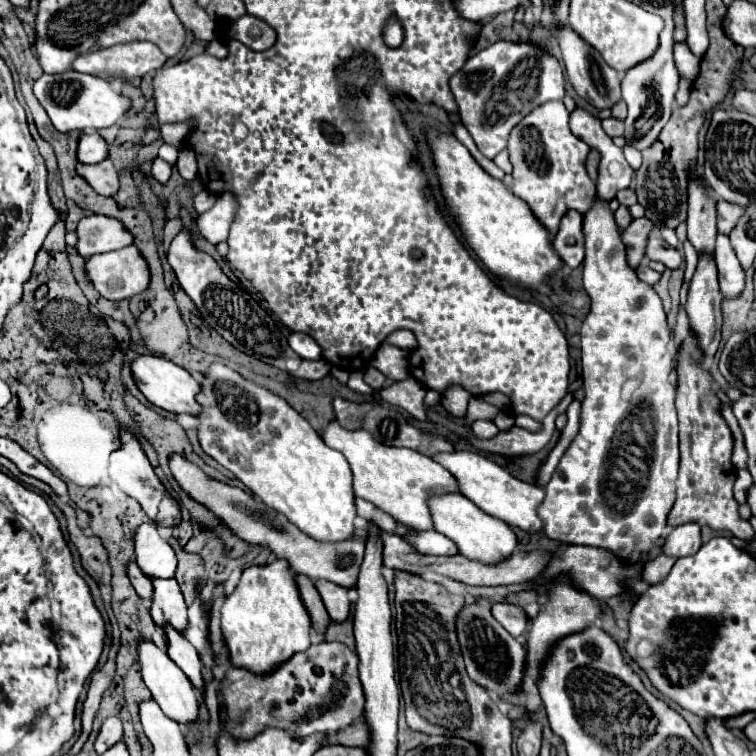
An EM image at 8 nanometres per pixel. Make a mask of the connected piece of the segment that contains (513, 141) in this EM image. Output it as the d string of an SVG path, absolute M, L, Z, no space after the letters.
M546 101L528 113L510 133L508 151L512 161L514 183L510 191L528 203L534 217L548 229L550 241L558 233L560 219L570 211L586 213L594 203L596 187L586 175L584 161L590 147L570 133L568 111L562 101Z

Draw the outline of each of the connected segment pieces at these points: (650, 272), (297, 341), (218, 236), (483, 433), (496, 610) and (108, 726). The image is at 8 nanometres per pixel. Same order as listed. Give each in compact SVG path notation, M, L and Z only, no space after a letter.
M640 263L640 265L636 267L636 275L638 275L640 281L644 281L644 283L648 283L648 285L654 285L654 283L660 281L660 273L656 273L654 269L650 269L648 263Z
M292 333L288 339L290 347L302 357L302 359L320 359L322 357L322 349L318 347L318 343L306 335L306 333Z
M226 193L226 195L218 195L216 199L216 205L202 213L196 221L198 225L198 233L210 241L212 245L218 245L220 241L226 241L228 237L228 229L232 225L232 219L234 219L234 213L236 213L236 199Z
M476 421L476 423L472 425L472 429L474 429L474 433L476 433L478 437L482 437L482 439L490 439L490 437L494 437L494 435L498 433L498 427L494 425L494 421Z
M494 603L492 605L492 615L504 625L504 629L510 633L510 635L514 635L514 637L518 637L518 635L522 635L524 631L526 631L526 627L528 627L528 619L526 619L526 613L524 613L524 609L520 607L520 605L512 605L512 603Z
M108 717L102 727L100 727L100 733L96 737L96 743L94 743L94 749L96 753L104 753L106 749L110 749L112 745L116 745L118 741L122 739L122 721L118 717Z

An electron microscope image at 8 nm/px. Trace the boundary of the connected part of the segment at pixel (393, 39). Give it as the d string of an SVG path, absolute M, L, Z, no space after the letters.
M390 17L390 21L386 23L386 29L382 29L382 37L384 37L386 45L398 47L402 43L402 25L398 25L398 21L394 21L394 17Z

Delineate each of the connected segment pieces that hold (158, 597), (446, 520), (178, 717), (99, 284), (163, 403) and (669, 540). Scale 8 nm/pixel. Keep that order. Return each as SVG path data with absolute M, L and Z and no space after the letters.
M150 577L154 585L154 597L150 601L150 615L156 625L172 623L174 629L184 631L188 627L186 603L176 579L158 579Z
M460 493L430 495L428 509L430 509L430 517L434 521L434 531L452 539L458 545L460 555L464 555L468 559L494 565L494 563L500 563L502 559L506 559L518 545L514 531L506 523L484 513L482 509L478 509L470 499L466 499Z
M140 637L138 639L138 665L140 665L140 673L142 673L144 683L150 689L154 701L160 705L160 709L170 719L174 719L180 725L196 723L196 719L198 719L198 697L196 697L196 689L192 687L192 683L188 681L188 677L182 673L182 669L178 669L174 665L174 661L170 661L166 649L156 647L156 643Z
M128 245L126 249L118 249L118 251L88 257L88 261L84 265L84 271L86 271L86 279L94 285L94 289L104 299L110 299L110 301L130 299L132 295L142 293L150 283L148 263L144 261L144 257L140 255L140 251L134 245Z
M138 355L130 363L130 371L132 371L136 387L152 405L156 405L164 411L170 411L170 413L188 413L188 415L200 413L200 405L196 403L196 395L200 389L198 381L188 371L184 371L182 367L172 363L170 359L158 357L158 355Z
M686 523L678 525L670 531L670 535L664 539L662 553L672 555L676 559L694 555L700 549L700 525L698 523Z

